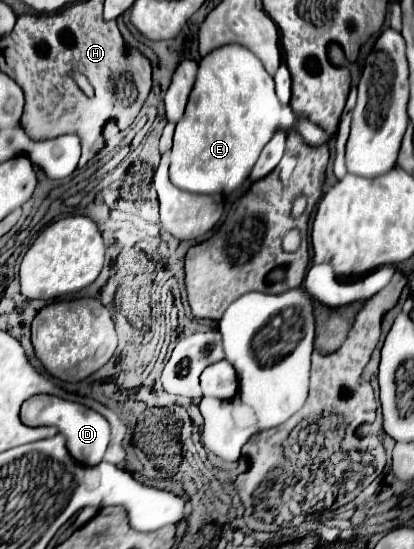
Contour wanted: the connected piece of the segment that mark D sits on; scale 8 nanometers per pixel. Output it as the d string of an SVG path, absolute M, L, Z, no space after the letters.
M34 395L24 401L20 419L28 427L40 427L40 425L56 425L58 431L66 437L66 447L70 455L82 463L82 465L96 465L102 461L104 451L110 441L110 425L108 421L96 413L94 409L74 403L74 401L64 401L56 395Z

